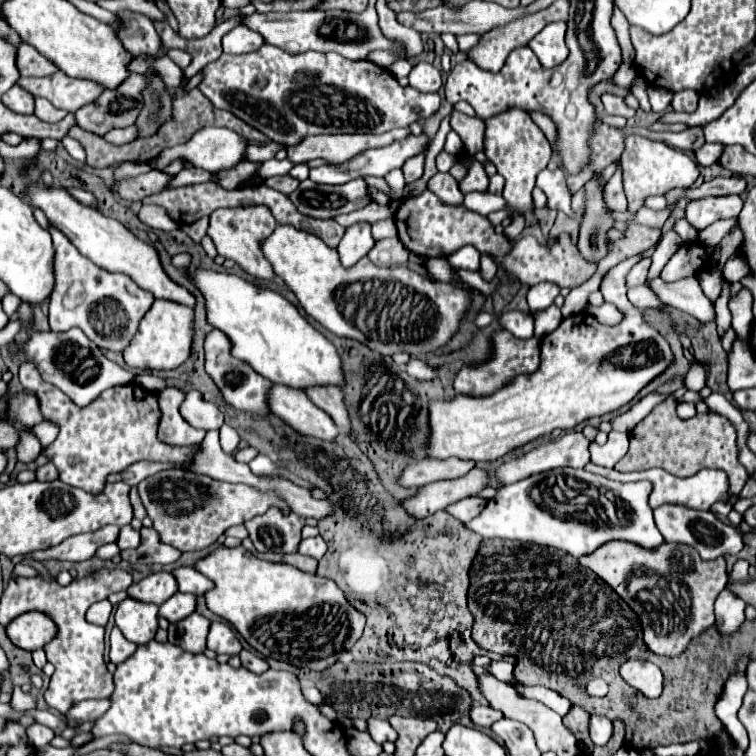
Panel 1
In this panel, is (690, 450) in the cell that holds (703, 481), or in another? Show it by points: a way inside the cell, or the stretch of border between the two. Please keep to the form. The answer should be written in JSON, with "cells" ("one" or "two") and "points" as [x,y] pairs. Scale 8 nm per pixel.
{"cells":"two","points":[[670,472],[674,476],[687,478],[694,476],[694,474],[697,474],[704,468],[717,468],[723,470],[728,475],[730,490]]}

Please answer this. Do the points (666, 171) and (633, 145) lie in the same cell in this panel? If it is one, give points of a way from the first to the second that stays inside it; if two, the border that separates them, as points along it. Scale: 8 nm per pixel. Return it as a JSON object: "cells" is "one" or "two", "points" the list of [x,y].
{"cells":"one","points":[[652,156]]}

